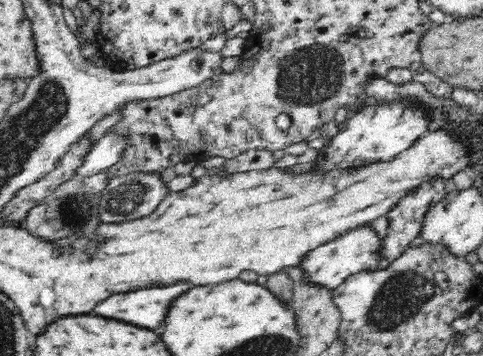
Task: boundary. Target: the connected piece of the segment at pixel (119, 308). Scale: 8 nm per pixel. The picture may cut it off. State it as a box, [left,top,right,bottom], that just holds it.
[94,282,194,330]

